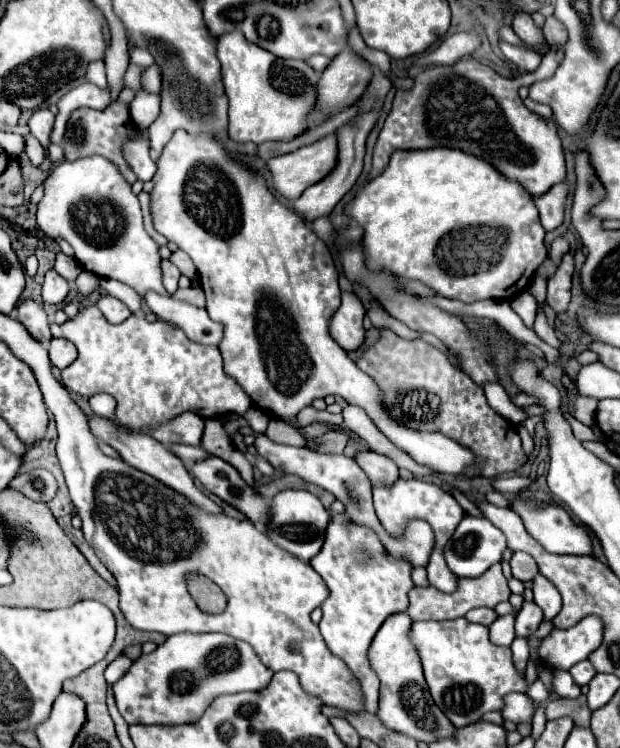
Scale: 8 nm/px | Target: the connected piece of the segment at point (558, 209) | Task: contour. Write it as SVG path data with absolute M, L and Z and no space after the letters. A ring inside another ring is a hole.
M555 184L541 196L533 196L533 202L541 214L541 224L545 230L555 230L563 222L563 206L569 186Z

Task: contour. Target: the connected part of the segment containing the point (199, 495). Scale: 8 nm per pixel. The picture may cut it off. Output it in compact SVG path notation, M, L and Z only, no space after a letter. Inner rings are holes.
M91 418L91 420L89 420L89 426L91 426L93 436L97 436L101 442L113 446L129 466L133 466L133 468L137 468L137 470L141 470L141 472L153 476L155 480L159 480L159 482L165 484L167 488L171 488L171 490L175 490L177 494L185 496L185 498L187 498L191 504L195 504L199 510L203 510L203 512L207 512L207 514L223 514L221 506L217 506L217 504L215 504L213 500L209 500L201 490L197 490L197 486L193 484L193 478L191 478L191 474L185 470L183 462L181 462L175 454L171 454L161 442L153 440L153 438L147 436L147 434L121 430L119 426L115 426L113 420L105 420L105 418Z

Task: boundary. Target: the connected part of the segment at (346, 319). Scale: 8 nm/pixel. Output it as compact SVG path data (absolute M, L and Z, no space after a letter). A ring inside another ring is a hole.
M343 292L341 306L329 322L329 332L343 350L357 350L363 344L363 318L365 308L361 304L361 298L355 292Z

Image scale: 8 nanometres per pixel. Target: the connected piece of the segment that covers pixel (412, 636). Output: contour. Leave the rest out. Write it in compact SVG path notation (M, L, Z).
M465 618L413 622L409 630L409 640L419 652L425 680L435 704L457 728L479 722L479 718L489 710L501 710L501 698L509 692L531 690L531 698L537 704L549 698L549 690L543 686L543 682L535 680L529 686L525 678L515 670L511 650L507 646L495 646L489 642L487 626L473 624Z

